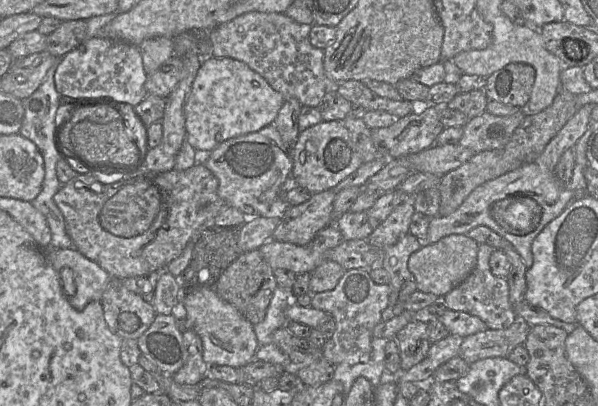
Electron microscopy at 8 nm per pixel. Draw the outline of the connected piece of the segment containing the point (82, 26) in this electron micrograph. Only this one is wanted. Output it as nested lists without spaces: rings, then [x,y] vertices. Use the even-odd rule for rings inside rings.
[[[77,19],[61,22],[46,40],[46,51],[57,58],[77,48],[85,39],[86,20]]]

